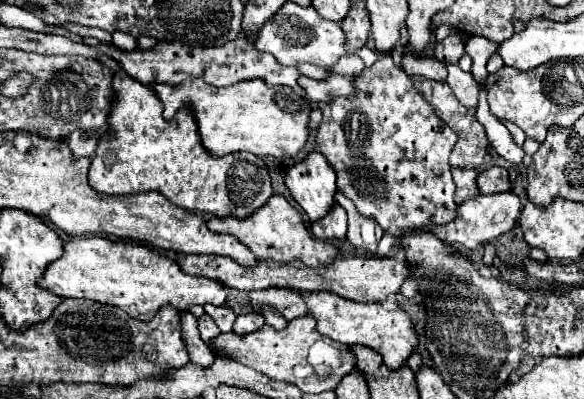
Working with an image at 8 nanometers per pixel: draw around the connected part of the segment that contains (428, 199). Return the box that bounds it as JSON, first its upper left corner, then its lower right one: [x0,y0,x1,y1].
[316,57,458,233]

